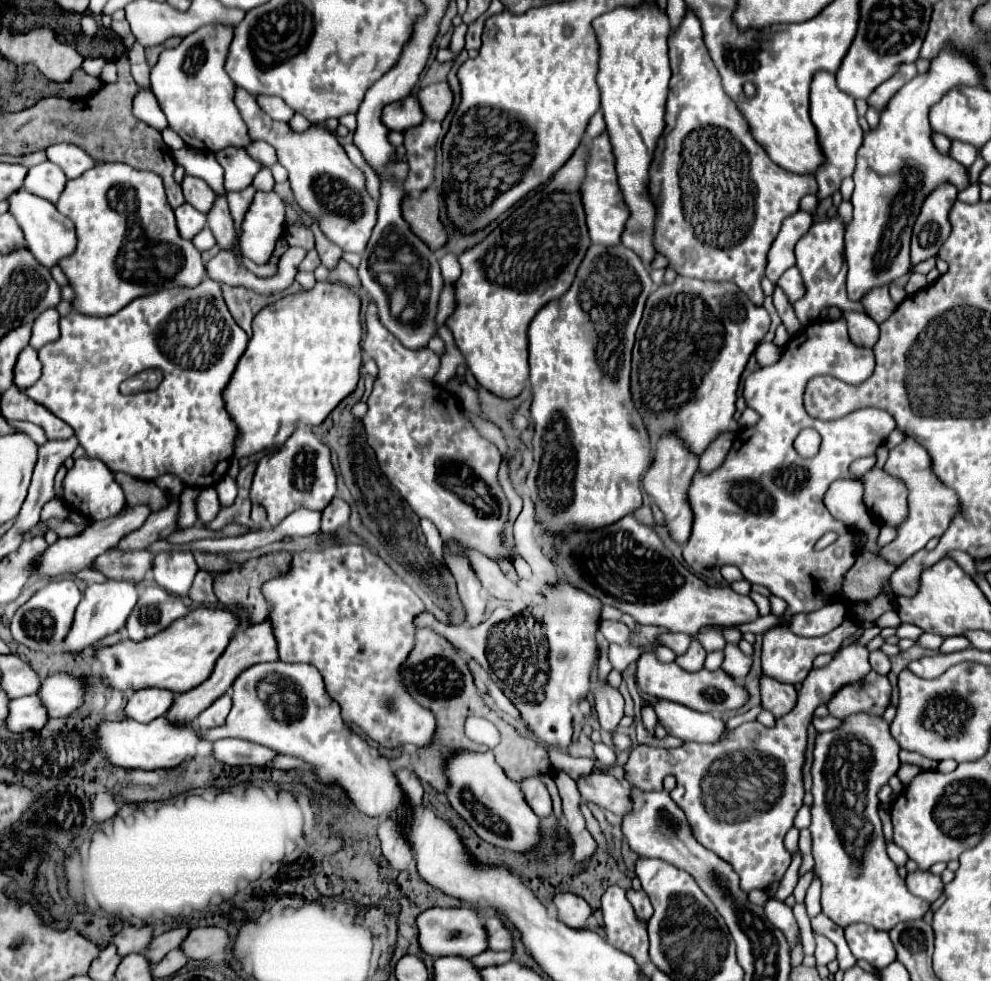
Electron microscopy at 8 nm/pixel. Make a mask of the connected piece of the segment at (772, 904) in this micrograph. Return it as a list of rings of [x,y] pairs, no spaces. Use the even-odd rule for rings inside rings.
[[[770,899],[764,906],[764,913],[768,917],[770,923],[774,923],[788,939],[790,947],[796,945],[796,939],[800,935],[800,929],[798,929],[798,923],[792,915],[792,909],[786,907],[782,901],[776,901],[776,899]]]

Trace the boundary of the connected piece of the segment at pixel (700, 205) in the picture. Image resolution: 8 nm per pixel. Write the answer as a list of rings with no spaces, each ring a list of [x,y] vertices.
[[[688,11],[688,15],[684,17],[682,25],[668,37],[668,47],[670,47],[670,67],[672,67],[672,79],[670,79],[670,91],[668,91],[668,107],[666,107],[666,129],[664,129],[664,143],[666,149],[662,153],[662,163],[660,163],[660,193],[654,197],[656,209],[658,209],[658,217],[656,217],[656,251],[666,255],[670,259],[670,267],[684,277],[696,277],[696,279],[708,279],[708,281],[732,281],[736,283],[757,306],[763,304],[765,295],[760,289],[760,279],[764,277],[764,269],[766,269],[766,255],[772,245],[772,241],[776,239],[782,221],[792,215],[794,211],[798,211],[798,201],[808,195],[808,193],[816,193],[818,185],[814,175],[794,175],[790,171],[784,171],[782,167],[778,167],[776,163],[772,163],[772,159],[768,157],[768,153],[754,141],[748,121],[744,119],[744,115],[740,113],[740,109],[736,107],[736,103],[724,93],[722,83],[720,83],[720,75],[708,55],[708,49],[704,45],[702,39],[702,27],[700,21],[694,13]]]

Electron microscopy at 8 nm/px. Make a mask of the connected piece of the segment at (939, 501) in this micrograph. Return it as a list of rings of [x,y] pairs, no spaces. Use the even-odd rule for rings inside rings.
[[[904,437],[904,441],[900,445],[890,449],[884,471],[894,477],[900,477],[910,491],[910,495],[908,495],[908,523],[902,523],[898,527],[898,537],[890,545],[886,545],[880,553],[882,559],[886,559],[894,565],[902,565],[916,551],[924,549],[930,539],[934,539],[934,537],[940,539],[944,535],[950,521],[958,513],[962,513],[962,503],[950,487],[946,487],[944,483],[938,481],[938,477],[932,471],[932,457],[928,457],[928,451],[920,443],[916,443],[916,439],[912,439],[912,437]]]

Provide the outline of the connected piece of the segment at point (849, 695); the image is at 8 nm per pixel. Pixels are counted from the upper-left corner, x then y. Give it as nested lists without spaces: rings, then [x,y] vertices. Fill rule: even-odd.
[[[870,671],[860,683],[840,687],[836,695],[828,701],[828,711],[832,717],[844,719],[858,711],[870,711],[882,715],[890,705],[890,681],[876,671]]]

